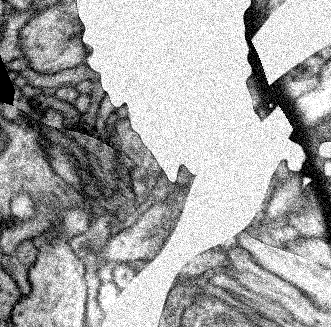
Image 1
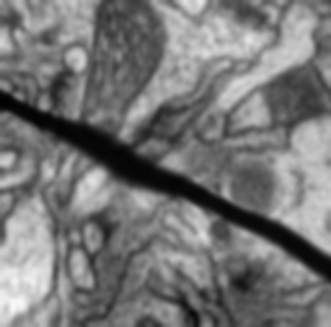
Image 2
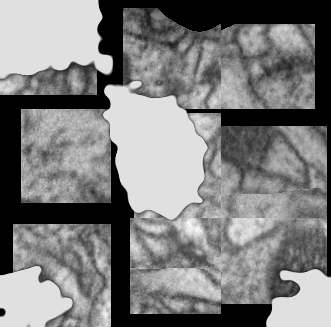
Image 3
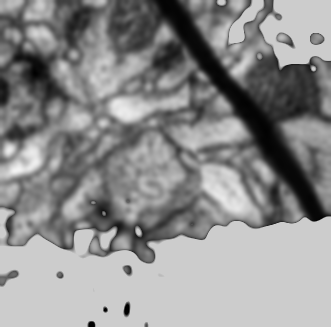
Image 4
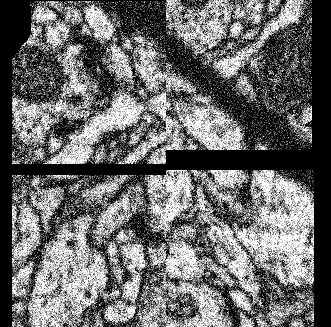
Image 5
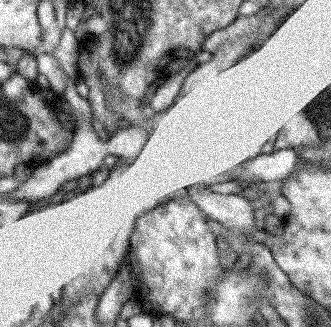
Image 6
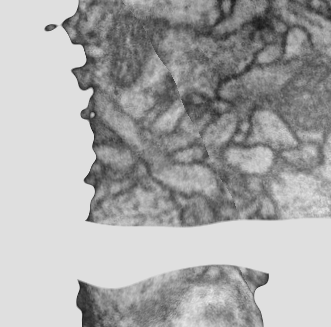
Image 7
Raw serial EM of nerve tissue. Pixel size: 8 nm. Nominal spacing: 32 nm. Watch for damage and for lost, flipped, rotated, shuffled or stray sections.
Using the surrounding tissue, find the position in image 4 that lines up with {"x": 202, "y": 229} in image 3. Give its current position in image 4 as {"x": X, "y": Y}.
{"x": 160, "y": 29}

